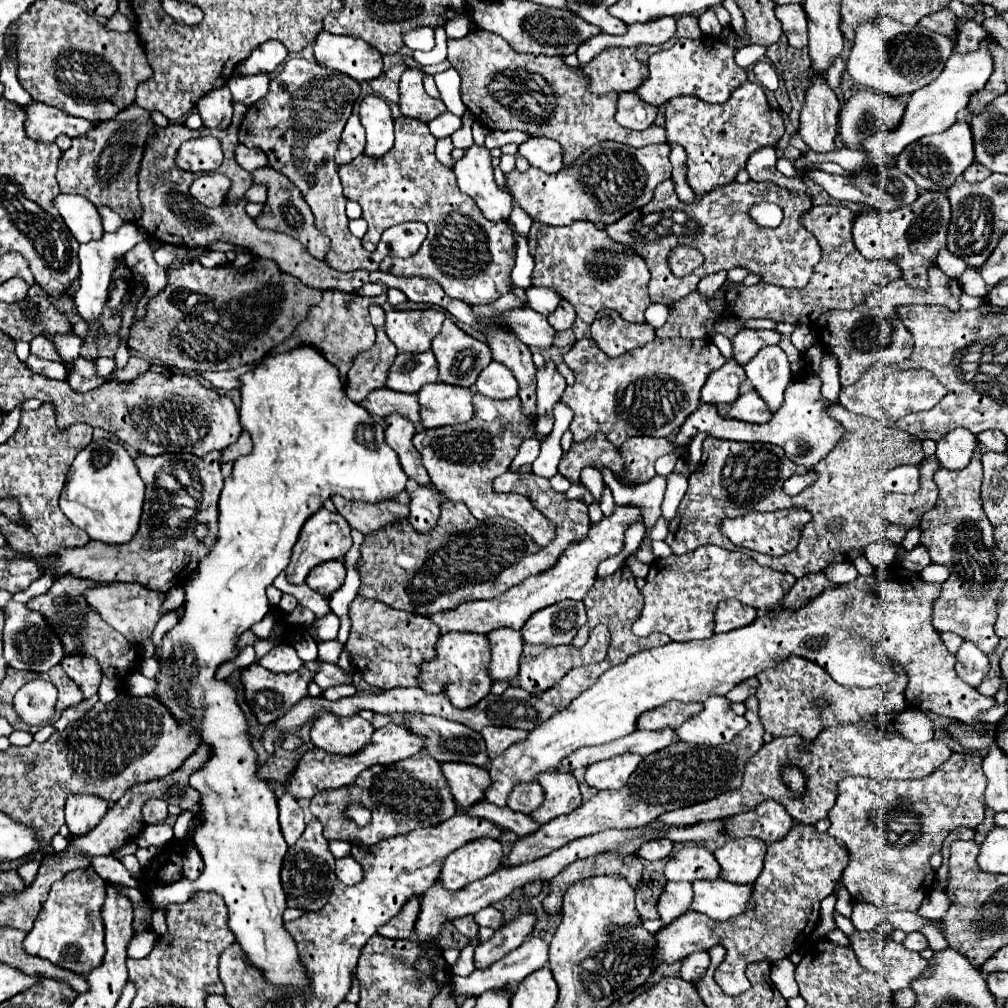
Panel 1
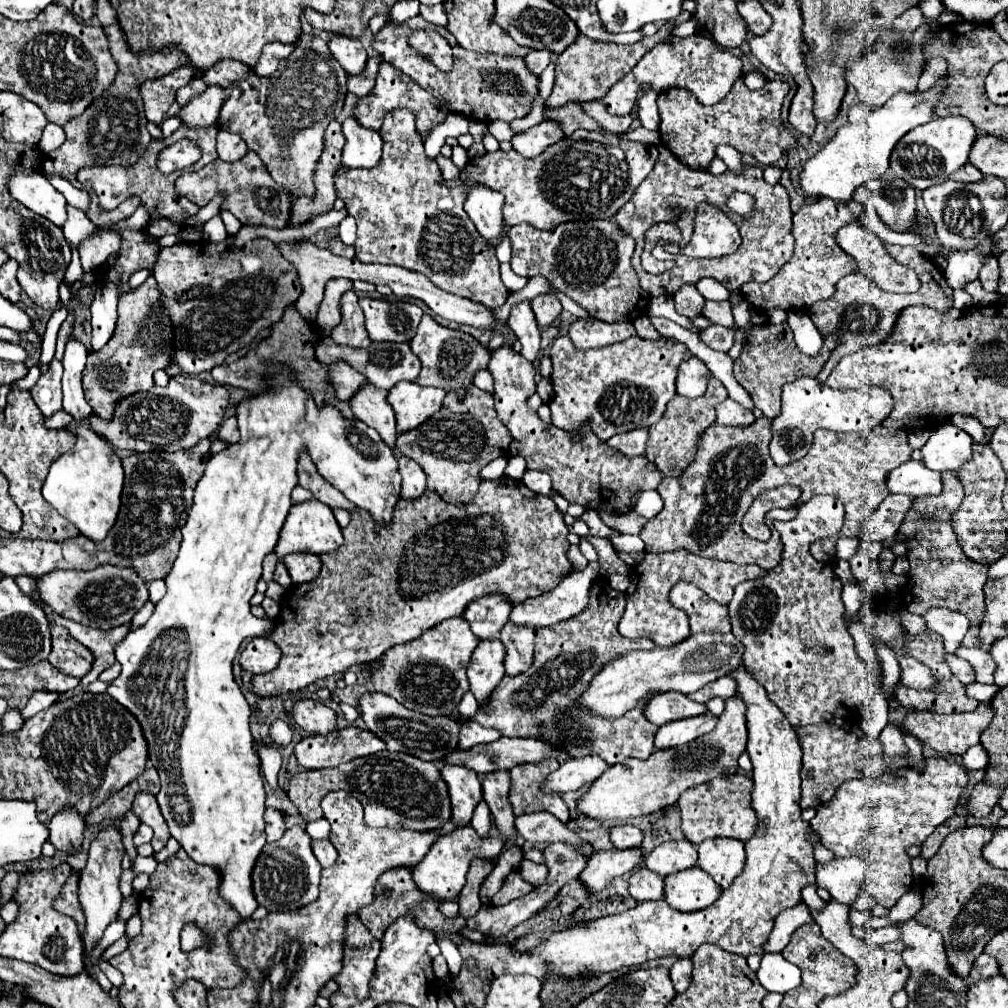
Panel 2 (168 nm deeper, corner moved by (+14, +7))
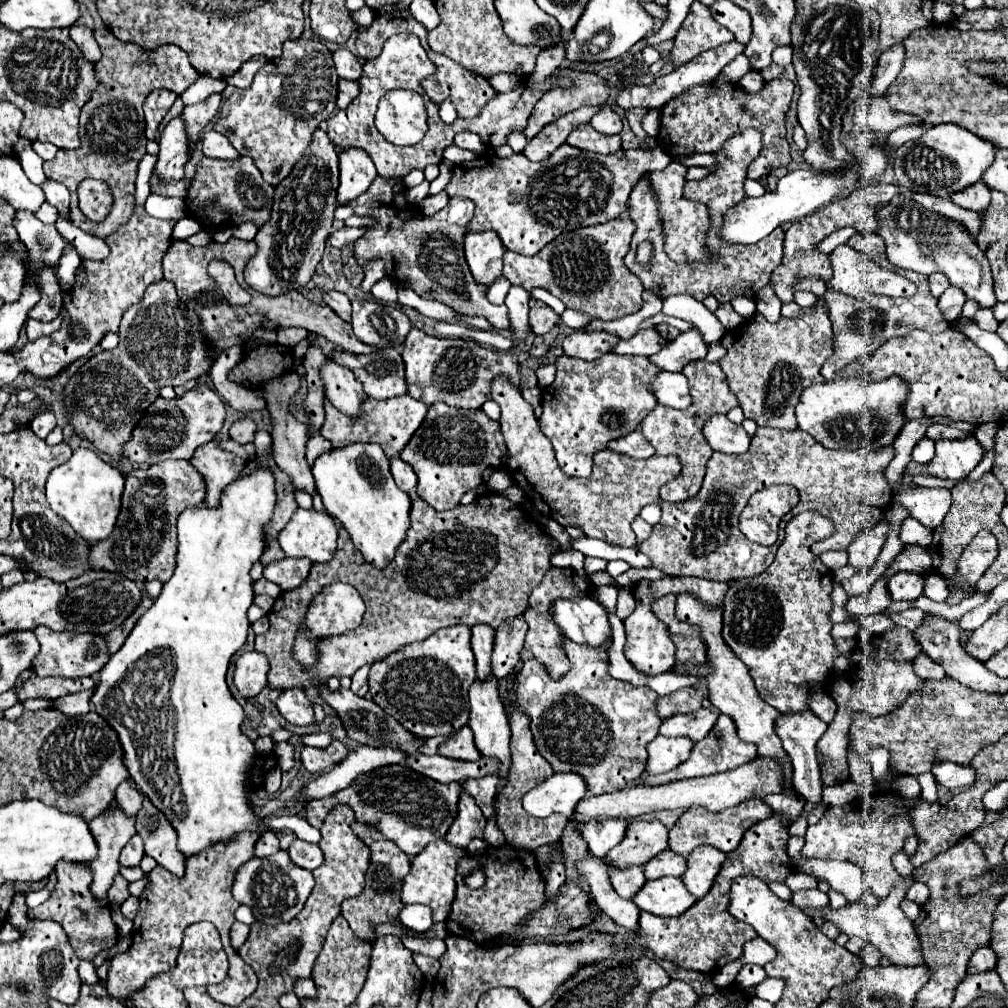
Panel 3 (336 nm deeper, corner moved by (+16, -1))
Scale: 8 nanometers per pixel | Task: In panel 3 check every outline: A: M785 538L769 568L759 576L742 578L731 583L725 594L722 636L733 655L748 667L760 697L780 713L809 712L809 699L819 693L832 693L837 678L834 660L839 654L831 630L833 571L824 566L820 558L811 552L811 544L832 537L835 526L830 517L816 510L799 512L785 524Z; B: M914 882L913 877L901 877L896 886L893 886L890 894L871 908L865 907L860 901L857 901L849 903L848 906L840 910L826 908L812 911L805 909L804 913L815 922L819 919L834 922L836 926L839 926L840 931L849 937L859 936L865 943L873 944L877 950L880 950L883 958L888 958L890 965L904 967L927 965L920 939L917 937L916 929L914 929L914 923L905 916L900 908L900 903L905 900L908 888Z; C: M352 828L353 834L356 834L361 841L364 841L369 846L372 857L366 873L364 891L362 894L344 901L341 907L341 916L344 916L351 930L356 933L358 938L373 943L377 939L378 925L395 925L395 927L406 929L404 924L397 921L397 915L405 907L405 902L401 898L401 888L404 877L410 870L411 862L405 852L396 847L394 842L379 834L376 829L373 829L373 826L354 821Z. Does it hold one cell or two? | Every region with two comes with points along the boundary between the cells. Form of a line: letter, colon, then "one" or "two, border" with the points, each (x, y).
A: one
B: one
C: one

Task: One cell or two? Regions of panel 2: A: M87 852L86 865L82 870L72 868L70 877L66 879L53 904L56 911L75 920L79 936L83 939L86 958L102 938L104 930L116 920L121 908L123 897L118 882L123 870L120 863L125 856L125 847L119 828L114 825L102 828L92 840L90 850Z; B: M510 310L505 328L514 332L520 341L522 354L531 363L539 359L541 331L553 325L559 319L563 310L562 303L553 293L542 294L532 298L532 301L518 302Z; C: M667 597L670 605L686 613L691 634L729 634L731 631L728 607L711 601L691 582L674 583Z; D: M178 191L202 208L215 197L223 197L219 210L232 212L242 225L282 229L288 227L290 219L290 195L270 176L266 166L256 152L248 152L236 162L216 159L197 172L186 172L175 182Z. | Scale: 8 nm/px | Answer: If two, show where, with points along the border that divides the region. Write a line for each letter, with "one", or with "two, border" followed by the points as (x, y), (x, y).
A: two, border (81, 870), (78, 877), (77, 895), (85, 918), (83, 939)
B: two, border (531, 302), (531, 310), (541, 330)
C: one
D: one

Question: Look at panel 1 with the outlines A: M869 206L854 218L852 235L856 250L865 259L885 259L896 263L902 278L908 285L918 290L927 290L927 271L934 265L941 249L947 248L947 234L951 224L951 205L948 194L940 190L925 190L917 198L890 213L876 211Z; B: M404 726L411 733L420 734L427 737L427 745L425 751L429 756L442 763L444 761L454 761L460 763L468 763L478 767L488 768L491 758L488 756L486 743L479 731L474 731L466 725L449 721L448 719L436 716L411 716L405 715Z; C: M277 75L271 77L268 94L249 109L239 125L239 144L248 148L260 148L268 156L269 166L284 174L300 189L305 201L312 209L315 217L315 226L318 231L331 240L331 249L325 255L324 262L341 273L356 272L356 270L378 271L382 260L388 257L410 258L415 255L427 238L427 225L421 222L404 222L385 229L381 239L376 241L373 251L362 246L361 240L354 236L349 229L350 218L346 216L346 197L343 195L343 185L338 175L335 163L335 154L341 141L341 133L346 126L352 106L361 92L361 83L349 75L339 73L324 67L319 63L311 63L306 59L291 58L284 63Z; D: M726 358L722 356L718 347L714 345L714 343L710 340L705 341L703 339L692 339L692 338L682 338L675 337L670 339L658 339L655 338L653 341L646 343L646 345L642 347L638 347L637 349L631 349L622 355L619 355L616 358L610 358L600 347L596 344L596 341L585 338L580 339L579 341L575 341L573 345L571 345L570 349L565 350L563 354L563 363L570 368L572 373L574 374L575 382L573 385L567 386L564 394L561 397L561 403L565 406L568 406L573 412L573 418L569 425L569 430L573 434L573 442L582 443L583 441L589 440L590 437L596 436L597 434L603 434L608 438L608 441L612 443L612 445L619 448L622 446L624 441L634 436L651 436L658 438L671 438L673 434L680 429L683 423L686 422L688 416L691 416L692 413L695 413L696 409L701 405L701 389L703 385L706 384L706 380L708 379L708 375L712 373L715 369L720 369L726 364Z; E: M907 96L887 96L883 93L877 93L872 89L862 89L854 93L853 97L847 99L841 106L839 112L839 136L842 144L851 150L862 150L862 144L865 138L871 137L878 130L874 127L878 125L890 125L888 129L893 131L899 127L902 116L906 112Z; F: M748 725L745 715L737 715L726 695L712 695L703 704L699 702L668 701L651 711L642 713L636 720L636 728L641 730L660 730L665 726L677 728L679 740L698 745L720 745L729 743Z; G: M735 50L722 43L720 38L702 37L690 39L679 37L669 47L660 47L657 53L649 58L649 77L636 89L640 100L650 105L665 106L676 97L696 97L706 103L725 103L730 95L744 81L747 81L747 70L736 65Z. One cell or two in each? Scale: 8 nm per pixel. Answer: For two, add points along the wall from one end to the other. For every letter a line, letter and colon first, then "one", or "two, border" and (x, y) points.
A: one
B: one
C: one
D: one
E: one
F: two, border (703, 704), (694, 716), (676, 727)
G: one

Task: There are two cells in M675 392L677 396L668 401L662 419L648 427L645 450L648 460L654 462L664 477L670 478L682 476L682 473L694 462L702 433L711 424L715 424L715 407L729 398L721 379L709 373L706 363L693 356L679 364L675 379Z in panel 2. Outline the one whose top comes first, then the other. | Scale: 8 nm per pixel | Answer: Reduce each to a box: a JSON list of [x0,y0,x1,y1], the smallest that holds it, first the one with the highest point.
[[675,357,709,398],[645,373,729,478]]

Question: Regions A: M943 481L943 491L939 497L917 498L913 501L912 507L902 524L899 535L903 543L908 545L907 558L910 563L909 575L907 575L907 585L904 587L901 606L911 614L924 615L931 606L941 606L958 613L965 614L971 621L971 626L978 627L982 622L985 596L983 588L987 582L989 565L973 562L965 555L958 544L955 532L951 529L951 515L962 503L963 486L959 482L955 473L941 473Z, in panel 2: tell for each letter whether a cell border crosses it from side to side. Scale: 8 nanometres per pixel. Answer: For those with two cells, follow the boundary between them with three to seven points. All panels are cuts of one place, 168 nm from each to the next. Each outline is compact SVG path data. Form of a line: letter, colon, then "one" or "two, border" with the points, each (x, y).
A: one

